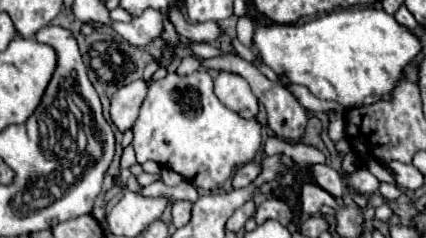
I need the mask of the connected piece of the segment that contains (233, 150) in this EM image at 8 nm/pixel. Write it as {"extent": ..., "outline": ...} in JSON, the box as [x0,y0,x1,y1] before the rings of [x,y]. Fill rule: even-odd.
{"extent":[132,69,260,191],"outline":[[[198,69],[186,77],[168,73],[164,79],[154,81],[132,133],[138,163],[154,161],[180,173],[188,183],[204,191],[222,187],[236,167],[254,159],[260,147],[260,123],[256,119],[248,121],[224,107],[214,95],[212,77],[206,69]]]}

